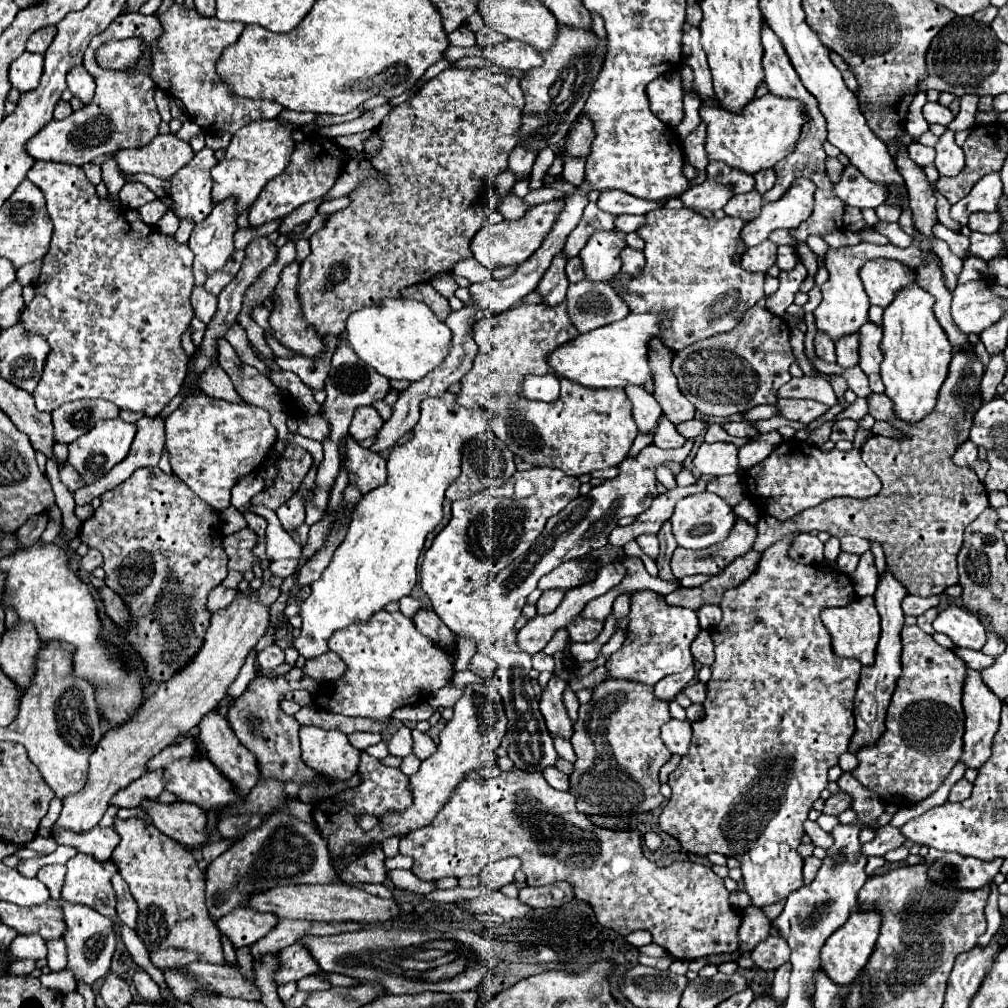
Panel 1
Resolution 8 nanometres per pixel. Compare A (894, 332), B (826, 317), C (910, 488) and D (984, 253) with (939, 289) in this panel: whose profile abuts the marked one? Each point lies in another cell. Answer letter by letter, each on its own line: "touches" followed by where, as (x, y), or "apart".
A: touches (934, 314)
B: touches (922, 263)
C: touches (962, 346)
D: apart

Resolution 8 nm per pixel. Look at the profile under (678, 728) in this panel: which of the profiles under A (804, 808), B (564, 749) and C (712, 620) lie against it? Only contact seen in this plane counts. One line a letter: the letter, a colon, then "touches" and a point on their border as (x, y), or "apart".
A: touches (691, 740)
B: apart
C: apart

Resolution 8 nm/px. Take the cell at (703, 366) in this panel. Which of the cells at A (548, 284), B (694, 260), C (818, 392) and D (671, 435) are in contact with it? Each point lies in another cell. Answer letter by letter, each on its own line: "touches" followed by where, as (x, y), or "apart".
A: apart
B: touches (716, 334)
C: touches (780, 387)
D: apart

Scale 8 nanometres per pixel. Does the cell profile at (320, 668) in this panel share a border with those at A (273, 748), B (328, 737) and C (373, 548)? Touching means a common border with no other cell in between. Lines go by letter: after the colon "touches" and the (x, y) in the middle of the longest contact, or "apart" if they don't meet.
A: touches (310, 677)
B: apart
C: touches (318, 656)

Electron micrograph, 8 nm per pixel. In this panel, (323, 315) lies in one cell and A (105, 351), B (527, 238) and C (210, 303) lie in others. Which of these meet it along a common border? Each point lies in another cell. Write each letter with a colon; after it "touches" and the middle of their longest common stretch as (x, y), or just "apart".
A: apart
B: touches (472, 238)
C: apart

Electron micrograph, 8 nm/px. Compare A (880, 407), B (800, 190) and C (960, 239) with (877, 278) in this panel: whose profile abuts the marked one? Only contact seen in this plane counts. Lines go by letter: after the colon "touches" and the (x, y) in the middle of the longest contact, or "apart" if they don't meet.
A: apart
B: apart
C: apart

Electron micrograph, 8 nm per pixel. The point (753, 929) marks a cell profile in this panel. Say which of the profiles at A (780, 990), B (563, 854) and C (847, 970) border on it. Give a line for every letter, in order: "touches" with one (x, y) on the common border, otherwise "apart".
A: apart
B: touches (738, 933)
C: apart

